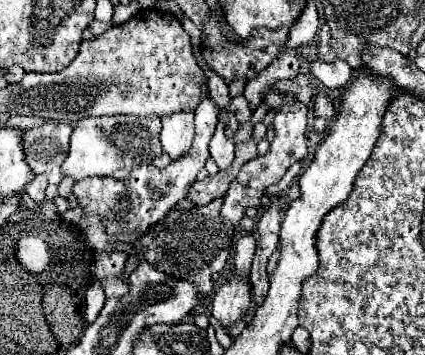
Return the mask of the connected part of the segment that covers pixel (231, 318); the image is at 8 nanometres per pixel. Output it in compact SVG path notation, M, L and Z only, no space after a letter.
M231 276L213 296L213 308L211 314L223 324L223 330L229 332L229 328L239 322L249 308L251 302L251 288L249 282L241 280L239 276Z

